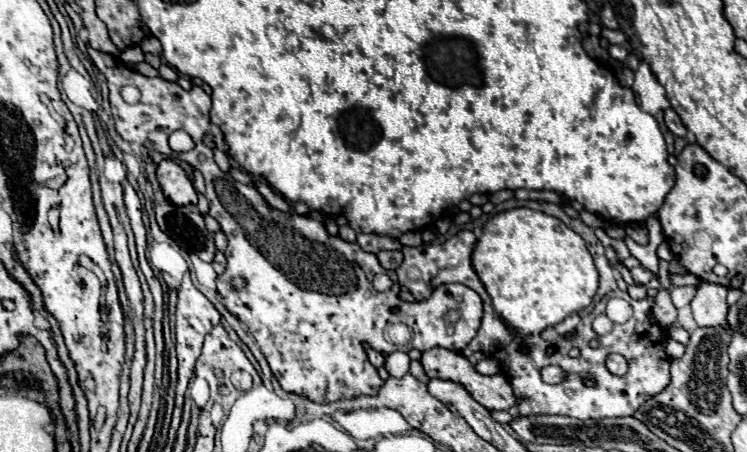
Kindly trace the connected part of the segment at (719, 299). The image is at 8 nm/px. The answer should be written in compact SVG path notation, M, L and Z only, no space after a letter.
M702 281L698 287L696 297L692 299L692 315L698 327L716 327L724 325L728 303L726 303L728 289L724 285L706 283Z

